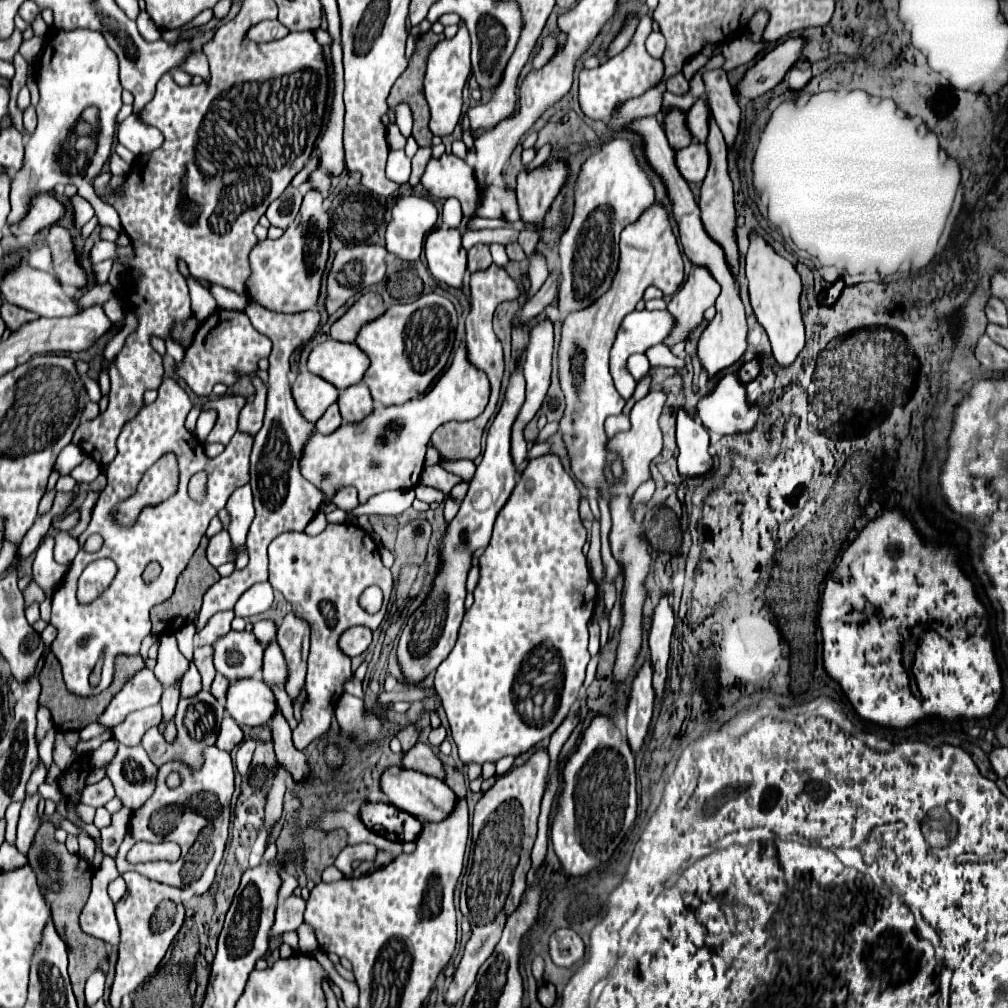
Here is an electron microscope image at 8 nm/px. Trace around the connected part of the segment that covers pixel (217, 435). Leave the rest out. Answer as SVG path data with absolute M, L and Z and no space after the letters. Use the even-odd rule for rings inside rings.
M234 395L234 397L218 397L218 399L210 399L208 403L204 403L202 410L215 409L218 413L216 425L210 431L210 435L206 437L206 443L228 443L232 439L232 435L238 431L238 415L244 407L246 399L242 395Z

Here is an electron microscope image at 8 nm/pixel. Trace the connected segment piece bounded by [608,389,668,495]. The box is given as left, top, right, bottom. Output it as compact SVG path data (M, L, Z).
M650 389L650 393L644 399L636 401L636 405L630 411L632 429L628 433L620 433L620 435L610 439L610 443L608 443L610 459L614 459L618 455L624 461L624 467L626 467L626 475L622 477L620 483L616 483L612 487L612 493L628 493L628 495L632 495L638 489L638 485L644 483L650 477L648 467L662 451L662 431L660 431L658 419L662 415L664 405L666 405L666 397L668 397L668 393L664 389Z

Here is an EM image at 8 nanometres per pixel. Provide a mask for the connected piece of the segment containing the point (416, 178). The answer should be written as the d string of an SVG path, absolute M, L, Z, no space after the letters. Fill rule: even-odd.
M420 147L418 153L414 155L414 159L412 159L412 175L410 175L410 181L408 181L410 187L420 185L420 179L424 175L424 167L430 161L430 153L432 153L430 147Z

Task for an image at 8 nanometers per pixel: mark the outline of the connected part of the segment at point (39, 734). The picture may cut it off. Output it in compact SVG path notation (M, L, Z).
M38 707L38 727L36 727L36 741L42 743L42 739L46 737L46 733L54 727L52 719L50 719L50 711L46 707Z

